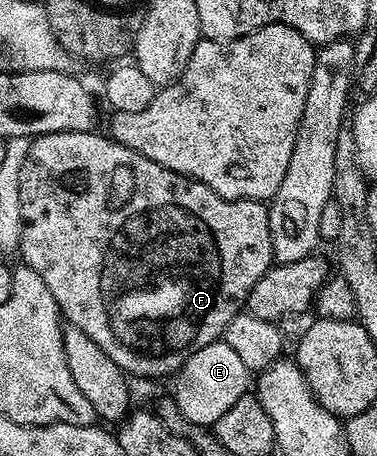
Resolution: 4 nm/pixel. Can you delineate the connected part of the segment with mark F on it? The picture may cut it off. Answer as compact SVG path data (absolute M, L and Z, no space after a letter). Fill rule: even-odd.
M91 130L57 132L30 139L19 177L23 230L18 253L23 254L25 265L33 268L41 280L45 280L49 292L53 292L53 300L57 300L60 315L70 325L81 328L81 332L85 332L85 336L89 336L89 340L93 340L93 344L97 344L97 348L101 348L101 352L105 352L113 364L120 366L124 374L136 374L139 378L159 378L162 374L171 376L195 350L218 342L226 335L229 320L233 320L233 316L246 307L249 292L253 292L253 284L257 284L257 280L261 280L261 276L271 269L275 253L269 232L269 212L263 202L255 202L252 198L233 200L217 196L213 188L194 182L184 174L165 169L106 133L95 133Z

